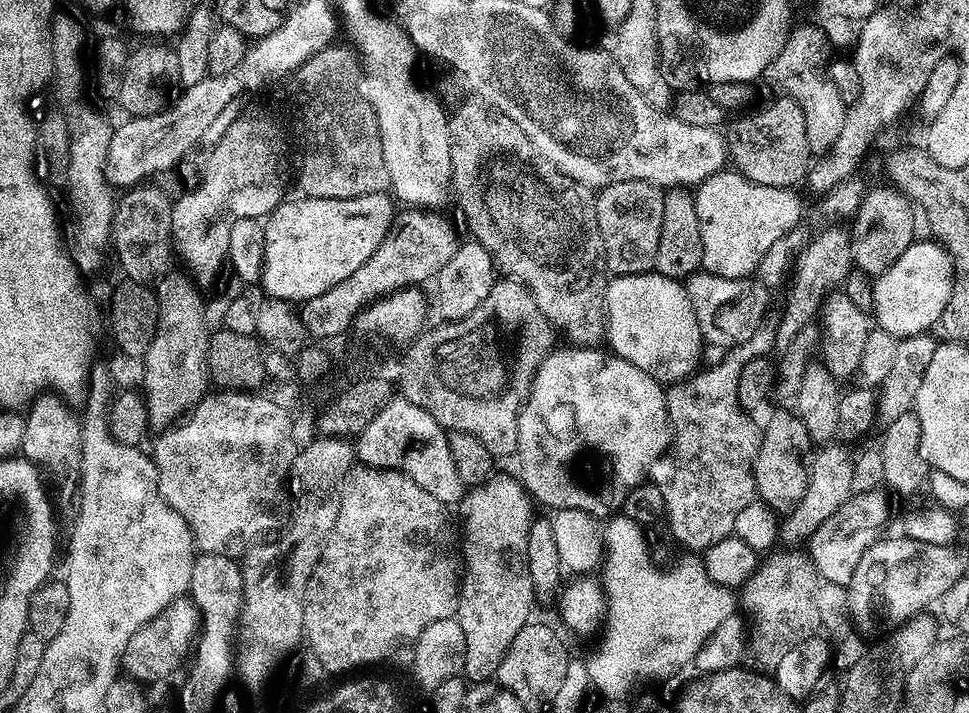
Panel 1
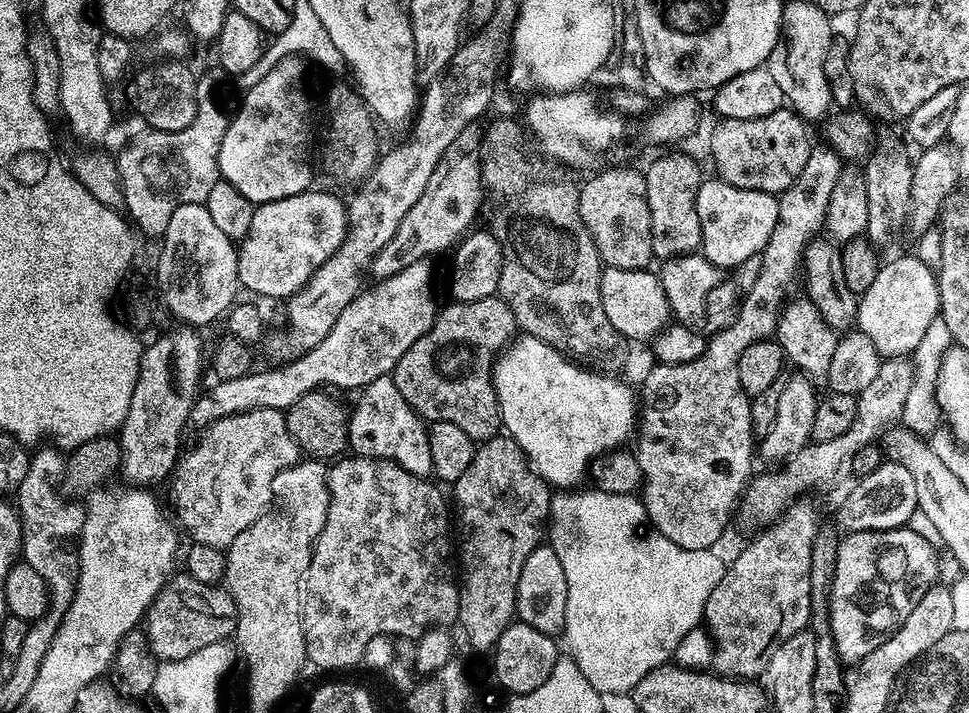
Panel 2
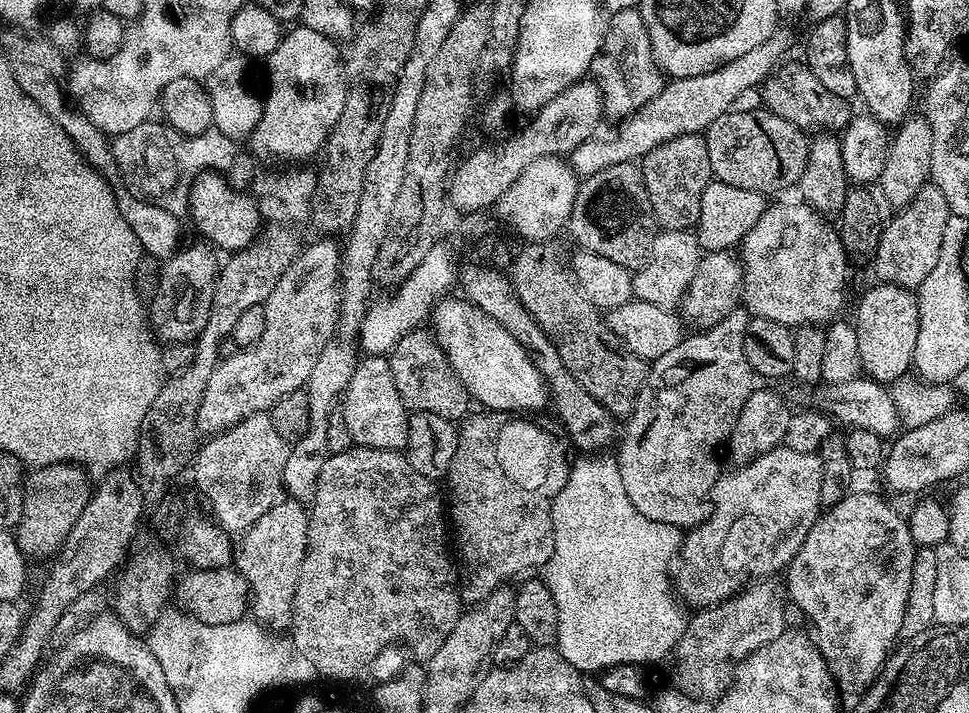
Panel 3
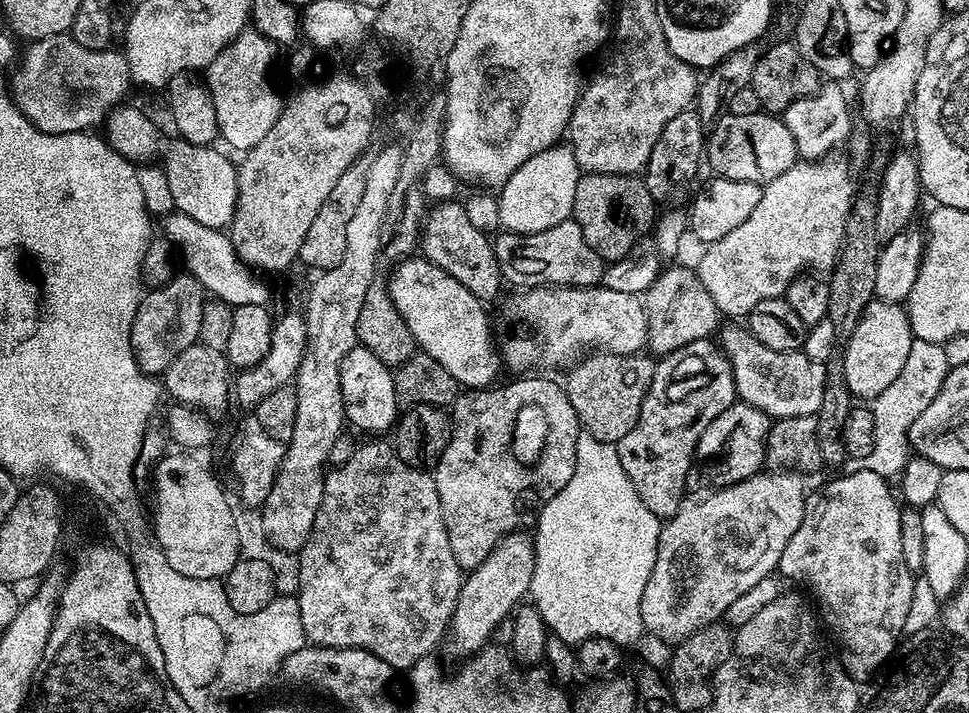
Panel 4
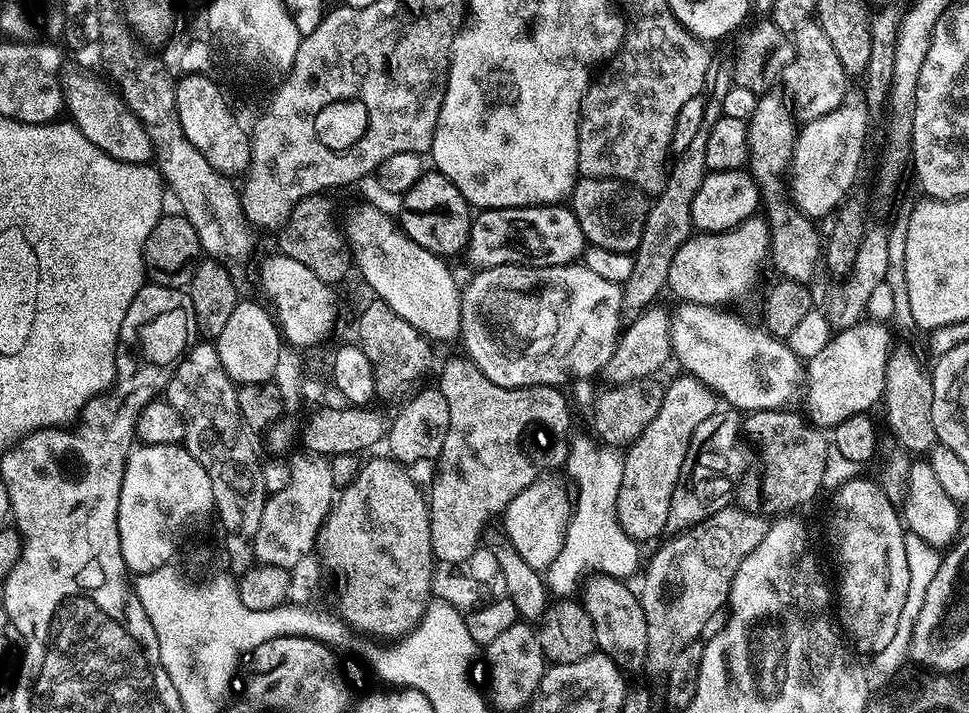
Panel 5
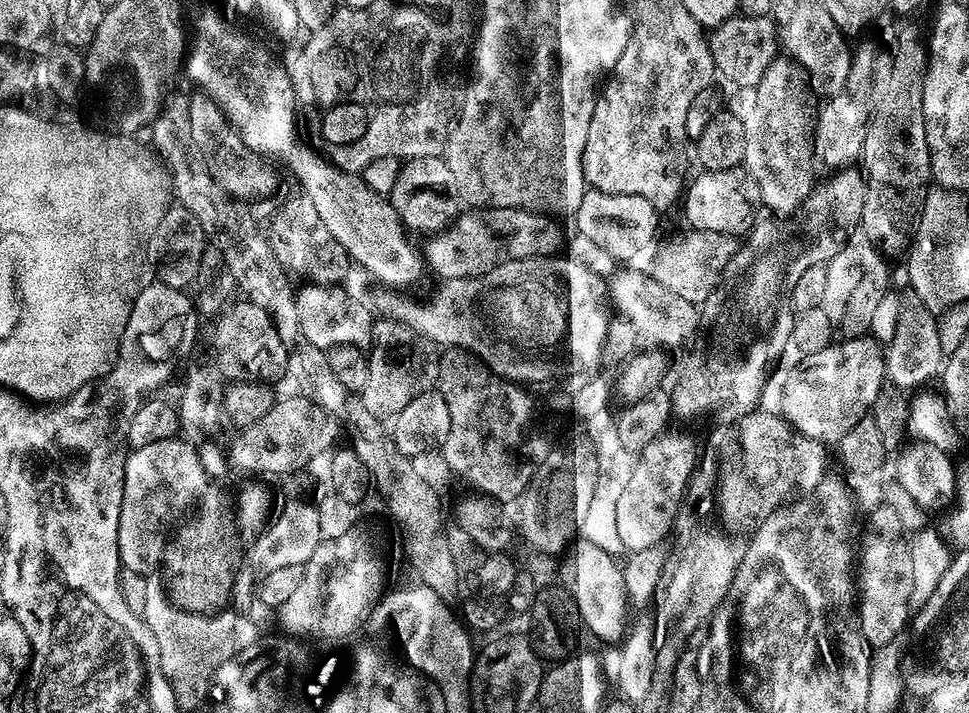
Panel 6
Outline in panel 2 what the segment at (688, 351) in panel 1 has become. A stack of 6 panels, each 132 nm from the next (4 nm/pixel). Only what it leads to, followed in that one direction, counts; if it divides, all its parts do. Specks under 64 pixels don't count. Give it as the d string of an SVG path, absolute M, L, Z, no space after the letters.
M605 267L600 274L600 293L602 294L602 310L606 310L606 318L614 330L632 340L651 341L670 320L666 294L660 285L659 275L655 271L639 268L638 270L622 270Z

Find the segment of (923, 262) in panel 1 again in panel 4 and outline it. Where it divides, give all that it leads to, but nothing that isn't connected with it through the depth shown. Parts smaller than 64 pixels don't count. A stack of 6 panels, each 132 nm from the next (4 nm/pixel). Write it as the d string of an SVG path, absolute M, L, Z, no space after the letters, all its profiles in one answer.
M873 299L861 314L860 324L843 345L845 384L853 397L872 402L902 373L914 339L907 311L899 303Z

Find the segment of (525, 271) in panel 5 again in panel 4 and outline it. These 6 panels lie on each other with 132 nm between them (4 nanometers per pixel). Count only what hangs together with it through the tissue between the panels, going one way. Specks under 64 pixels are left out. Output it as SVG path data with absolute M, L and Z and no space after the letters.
M545 286L543 288L525 288L517 291L517 296L512 296L508 300L508 305L504 308L504 333L498 336L498 356L505 369L513 368L516 374L528 374L531 368L536 368L539 364L568 364L575 365L584 359L586 354L591 354L597 350L602 352L613 352L623 356L635 356L645 351L648 343L648 316L644 313L644 306L640 296L622 294L618 290L610 290L603 286L593 286L590 288L570 288L567 286Z

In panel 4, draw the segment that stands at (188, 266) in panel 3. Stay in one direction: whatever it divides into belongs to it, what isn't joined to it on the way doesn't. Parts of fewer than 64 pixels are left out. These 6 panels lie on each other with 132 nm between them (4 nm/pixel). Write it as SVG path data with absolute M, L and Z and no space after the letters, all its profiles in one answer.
M177 275L163 288L149 291L140 301L132 323L132 353L146 374L163 374L182 350L199 341L206 292L195 276L183 275Z

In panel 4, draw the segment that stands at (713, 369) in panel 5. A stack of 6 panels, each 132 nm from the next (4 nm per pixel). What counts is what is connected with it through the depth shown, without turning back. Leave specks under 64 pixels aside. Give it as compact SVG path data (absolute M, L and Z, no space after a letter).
M725 325L722 334L722 352L731 362L735 378L737 397L750 404L769 419L786 417L804 417L817 415L822 406L827 378L825 363L814 362L801 350L798 352L780 352L770 350L754 338L751 331L740 326Z

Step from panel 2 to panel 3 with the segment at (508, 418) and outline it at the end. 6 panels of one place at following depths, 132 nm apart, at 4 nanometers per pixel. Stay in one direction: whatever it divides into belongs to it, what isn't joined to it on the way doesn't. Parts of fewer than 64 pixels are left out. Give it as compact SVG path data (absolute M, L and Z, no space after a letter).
M443 298L437 301L430 317L431 327L434 329L436 341L442 346L454 374L458 374L460 381L464 383L464 388L468 391L469 397L473 401L480 403L479 407L484 410L494 412L510 412L513 414L536 414L544 407L549 407L550 393L544 383L542 374L534 366L534 362L528 356L528 351L490 314L486 314L481 308L476 308L467 299L450 300Z

